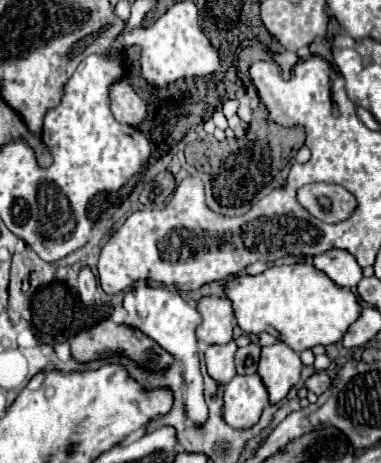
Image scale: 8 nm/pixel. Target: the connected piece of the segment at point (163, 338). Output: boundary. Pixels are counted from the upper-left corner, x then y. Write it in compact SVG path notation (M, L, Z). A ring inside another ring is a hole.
M140 284L126 292L124 308L128 310L126 324L132 328L142 330L146 336L156 340L164 350L168 350L174 358L184 364L184 380L186 380L186 414L194 426L204 424L208 416L208 406L202 396L202 374L200 374L200 360L198 360L198 340L196 340L196 326L202 322L198 310L188 304L176 290L168 290L164 286L150 286Z

